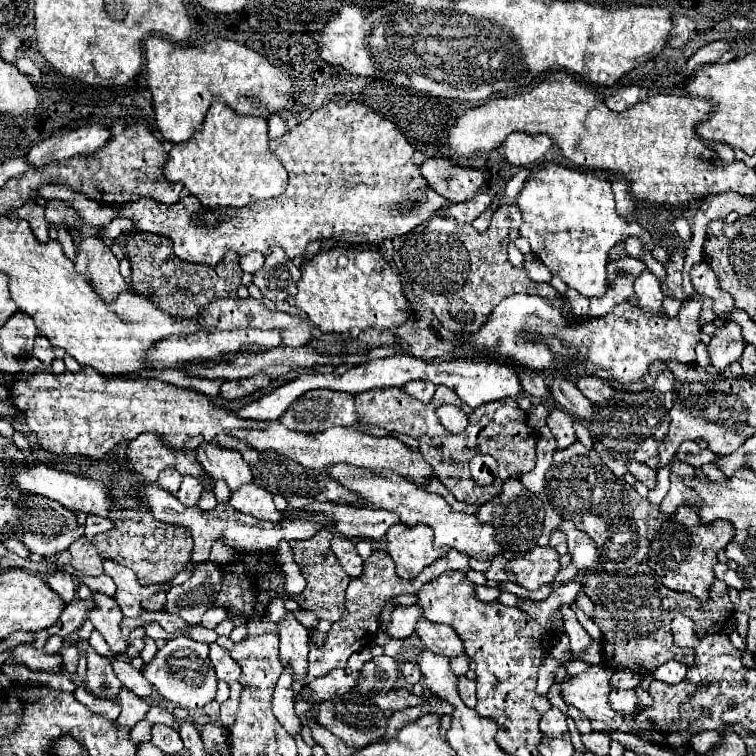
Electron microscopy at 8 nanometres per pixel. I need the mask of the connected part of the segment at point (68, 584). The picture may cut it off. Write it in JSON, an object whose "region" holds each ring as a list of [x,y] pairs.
{"region":[[[52,571],[52,573],[46,573],[46,581],[48,585],[68,603],[74,599],[74,593],[76,593],[76,583],[72,579],[70,573],[62,573],[62,571]]]}

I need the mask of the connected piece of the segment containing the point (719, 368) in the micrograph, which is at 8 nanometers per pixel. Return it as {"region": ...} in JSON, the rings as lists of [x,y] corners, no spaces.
{"region":[[[726,321],[722,327],[716,329],[712,335],[712,341],[708,343],[708,353],[712,359],[712,367],[716,373],[724,373],[724,369],[734,361],[742,357],[744,351],[744,337],[740,333],[740,325],[734,321]]]}

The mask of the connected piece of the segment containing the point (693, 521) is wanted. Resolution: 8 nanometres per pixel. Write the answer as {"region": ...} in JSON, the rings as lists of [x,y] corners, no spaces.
{"region":[[[682,505],[670,519],[664,521],[660,533],[656,533],[652,539],[648,551],[648,567],[664,581],[668,589],[686,591],[704,601],[708,599],[708,587],[714,581],[712,567],[718,563],[716,555],[720,549],[724,549],[724,543],[732,541],[732,533],[734,529],[728,521],[720,519],[704,525],[692,507]]]}

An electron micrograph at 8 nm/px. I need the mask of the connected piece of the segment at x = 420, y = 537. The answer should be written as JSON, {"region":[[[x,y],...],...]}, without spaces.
{"region":[[[398,523],[386,531],[386,551],[402,579],[416,579],[424,567],[446,555],[446,549],[434,549],[432,539],[434,533],[428,525],[408,527]]]}

